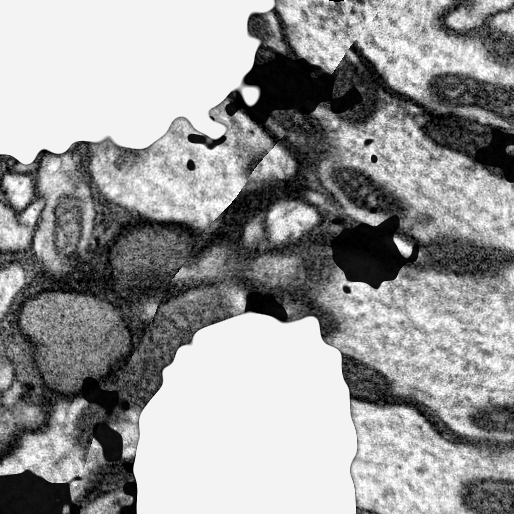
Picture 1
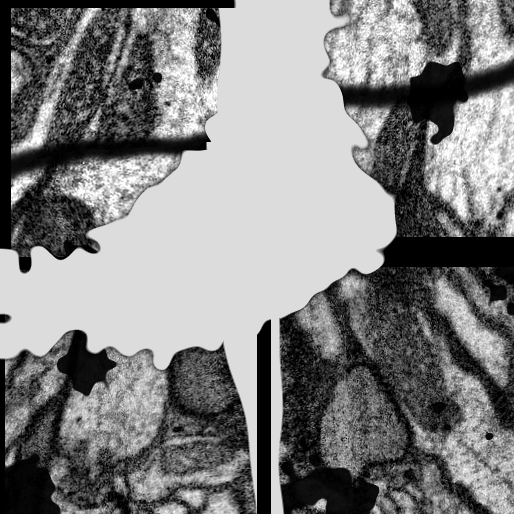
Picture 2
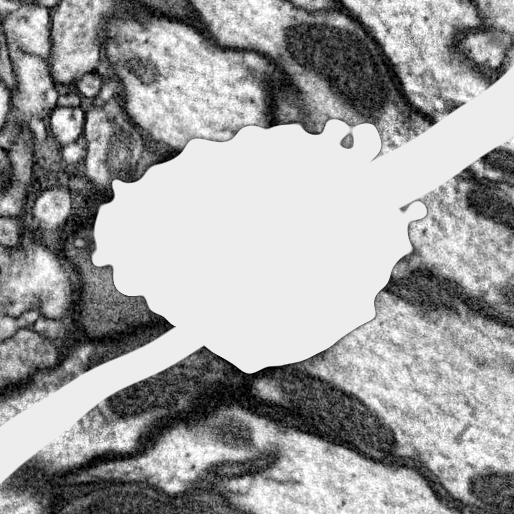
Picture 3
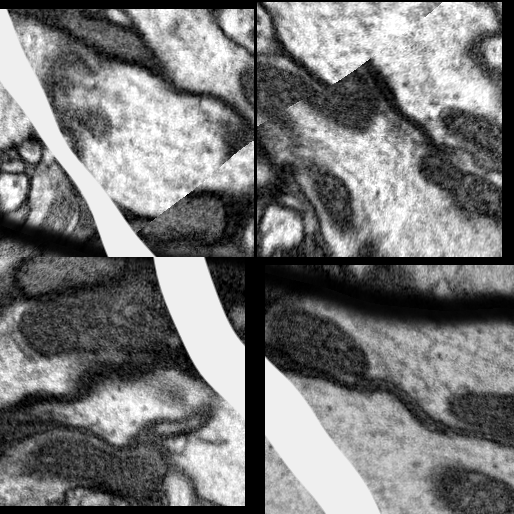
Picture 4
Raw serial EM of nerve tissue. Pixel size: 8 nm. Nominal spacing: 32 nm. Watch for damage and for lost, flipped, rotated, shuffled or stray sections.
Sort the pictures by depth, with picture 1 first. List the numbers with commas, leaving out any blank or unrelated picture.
1, 2, 4, 3

